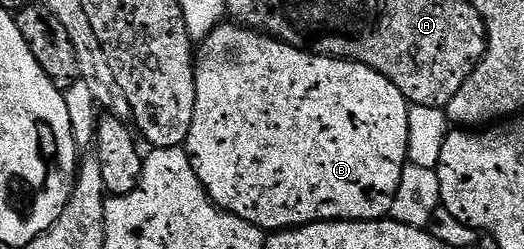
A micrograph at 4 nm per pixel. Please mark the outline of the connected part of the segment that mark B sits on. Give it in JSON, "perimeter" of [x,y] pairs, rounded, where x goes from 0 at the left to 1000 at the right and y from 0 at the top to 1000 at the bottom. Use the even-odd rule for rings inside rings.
{"perimeter":[[[426,92],[414,100],[406,129],[395,141],[391,165],[384,169],[382,193],[376,201],[370,253],[370,329],[374,333],[374,446],[366,462],[366,526],[359,526],[359,558],[351,594],[357,622],[363,627],[363,651],[382,719],[382,735],[393,755],[393,779],[401,787],[403,807],[426,855],[450,863],[502,928],[559,920],[563,912],[594,904],[597,888],[727,888],[744,871],[744,835],[752,823],[752,787],[763,751],[767,679],[779,659],[779,462],[782,458],[784,418],[775,402],[775,386],[748,329],[733,317],[733,301],[725,301],[693,261],[683,261],[676,245],[655,245],[643,229],[601,229],[597,213],[580,213],[565,189],[548,181],[544,165],[529,149],[511,149],[506,133],[494,133],[492,120],[479,116],[468,100]]]}

